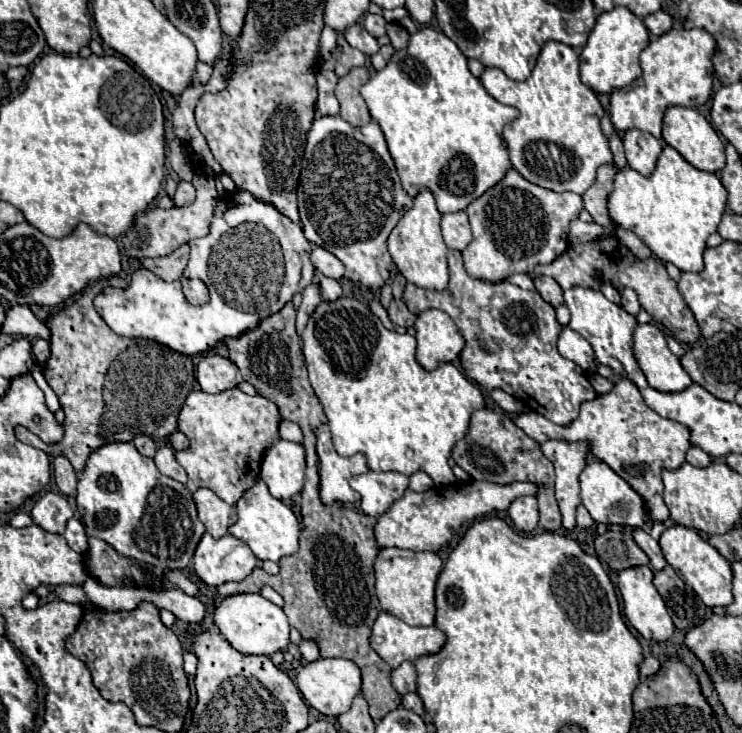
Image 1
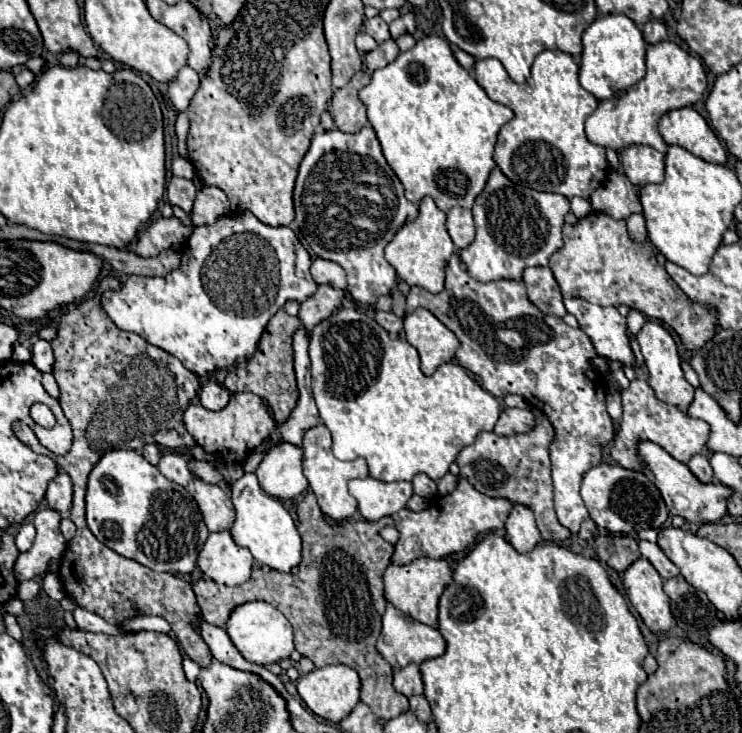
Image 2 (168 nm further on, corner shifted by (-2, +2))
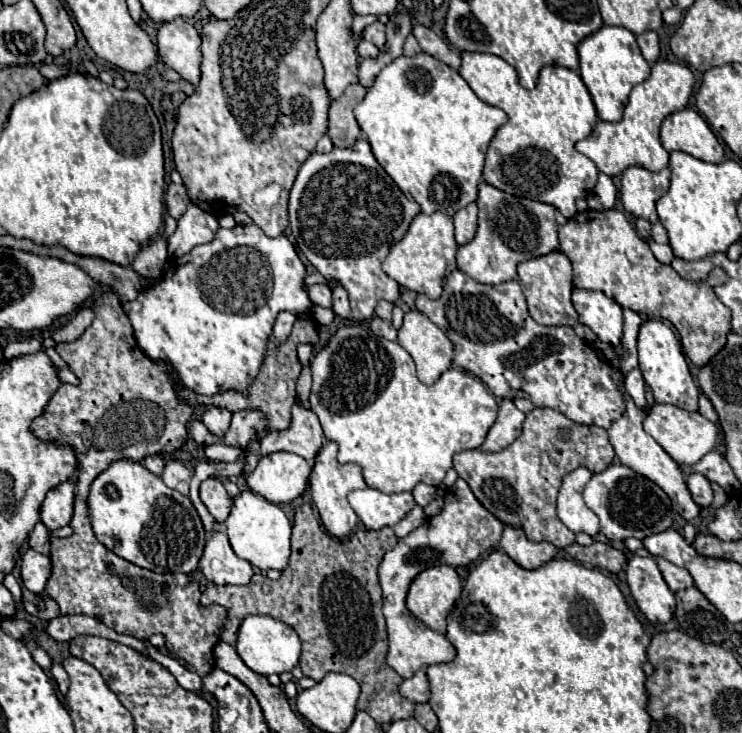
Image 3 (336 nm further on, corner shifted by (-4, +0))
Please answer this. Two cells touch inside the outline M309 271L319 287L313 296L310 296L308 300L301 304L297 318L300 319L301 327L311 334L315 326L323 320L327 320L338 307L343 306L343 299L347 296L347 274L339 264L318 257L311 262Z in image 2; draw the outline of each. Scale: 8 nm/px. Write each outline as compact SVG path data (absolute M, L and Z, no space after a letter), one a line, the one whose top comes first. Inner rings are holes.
M316 257L309 269L318 285L328 285L347 292L347 274L342 267L330 260Z
M319 285L316 293L300 306L297 318L306 332L314 331L315 326L332 315L338 307L343 306L343 299L347 292L332 288L328 285Z

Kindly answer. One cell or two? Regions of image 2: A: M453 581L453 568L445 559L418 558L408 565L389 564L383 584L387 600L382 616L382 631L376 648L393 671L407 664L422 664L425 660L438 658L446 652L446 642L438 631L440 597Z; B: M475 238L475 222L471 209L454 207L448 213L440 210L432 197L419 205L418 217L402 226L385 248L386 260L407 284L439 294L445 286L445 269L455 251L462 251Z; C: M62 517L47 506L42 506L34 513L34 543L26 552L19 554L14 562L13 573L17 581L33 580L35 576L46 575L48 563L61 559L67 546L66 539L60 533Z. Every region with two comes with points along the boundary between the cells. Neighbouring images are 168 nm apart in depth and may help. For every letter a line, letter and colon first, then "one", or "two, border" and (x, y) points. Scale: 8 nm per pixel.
A: two, border (387, 603), (391, 603), (413, 619), (436, 629)
B: two, border (447, 213), (445, 227), (456, 250)
C: one

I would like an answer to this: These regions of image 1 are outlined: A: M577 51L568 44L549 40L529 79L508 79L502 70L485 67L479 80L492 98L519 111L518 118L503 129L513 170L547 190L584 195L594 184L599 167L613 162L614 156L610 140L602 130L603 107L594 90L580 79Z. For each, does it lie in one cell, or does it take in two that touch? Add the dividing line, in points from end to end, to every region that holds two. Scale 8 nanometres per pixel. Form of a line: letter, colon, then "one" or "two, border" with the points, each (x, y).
A: one

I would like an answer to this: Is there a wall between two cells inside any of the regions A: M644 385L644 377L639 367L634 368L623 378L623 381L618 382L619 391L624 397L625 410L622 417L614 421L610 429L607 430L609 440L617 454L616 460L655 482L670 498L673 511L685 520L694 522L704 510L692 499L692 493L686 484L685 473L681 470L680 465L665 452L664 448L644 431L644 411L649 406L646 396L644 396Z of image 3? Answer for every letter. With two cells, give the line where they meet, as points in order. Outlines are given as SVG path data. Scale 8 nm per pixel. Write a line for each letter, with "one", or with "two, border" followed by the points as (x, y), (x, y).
A: two, border (623, 381), (627, 393), (643, 411)

